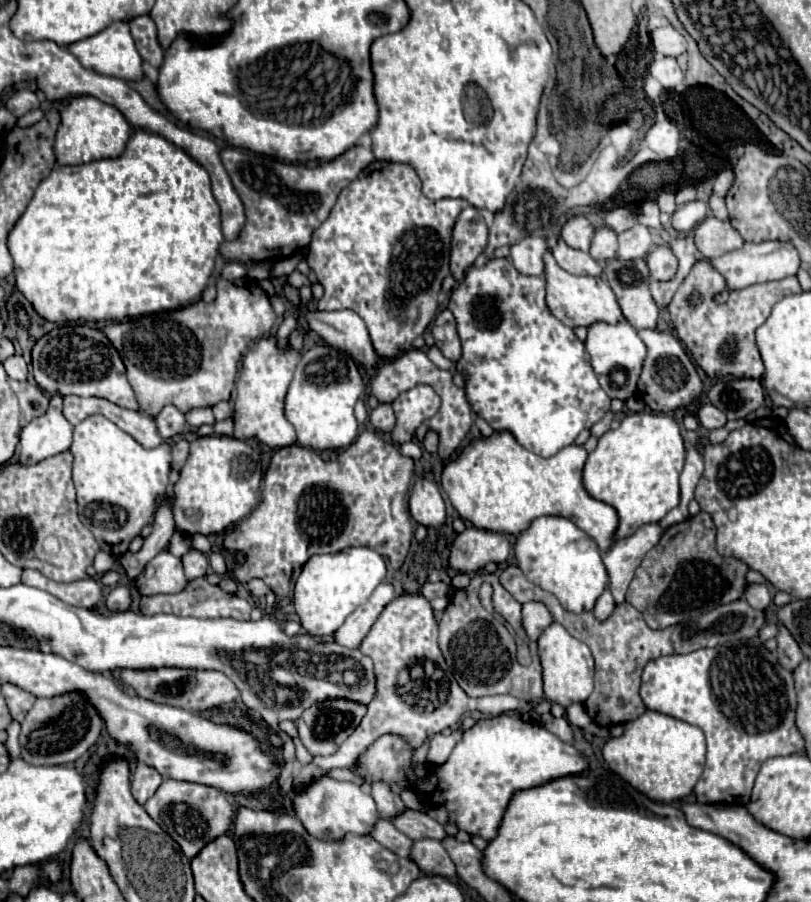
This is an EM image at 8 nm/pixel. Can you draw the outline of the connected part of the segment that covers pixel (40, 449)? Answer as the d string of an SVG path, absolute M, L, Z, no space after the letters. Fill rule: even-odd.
M52 396L46 414L34 418L20 434L20 462L36 464L66 452L72 444L72 428L62 414L62 396Z

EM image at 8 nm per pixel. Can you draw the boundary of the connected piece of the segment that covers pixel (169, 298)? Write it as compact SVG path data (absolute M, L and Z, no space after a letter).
M138 130L130 136L128 146L122 156L112 160L94 160L90 164L80 166L56 166L50 176L36 188L32 202L26 212L20 216L16 226L8 236L8 248L14 260L16 288L26 296L26 300L34 306L34 310L48 322L61 323L62 320L88 320L88 322L120 322L126 318L138 318L144 314L174 310L190 304L196 296L202 294L212 270L214 260L218 256L218 248L222 244L222 228L220 228L220 206L210 188L208 172L182 148L162 140L162 136L146 130Z

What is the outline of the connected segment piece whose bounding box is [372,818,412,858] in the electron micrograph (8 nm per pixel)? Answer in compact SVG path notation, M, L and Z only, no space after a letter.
M378 818L376 824L374 824L374 828L372 828L372 838L376 838L382 846L386 846L388 850L396 852L398 856L410 858L412 840L408 836L402 836L402 832L398 832L392 822Z

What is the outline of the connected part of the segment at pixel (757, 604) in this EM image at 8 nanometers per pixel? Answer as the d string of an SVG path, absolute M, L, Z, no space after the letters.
M750 584L750 586L746 588L744 600L746 600L752 608L764 610L764 608L768 608L768 604L770 604L772 598L770 598L770 592L768 592L768 588L766 588L764 584Z

